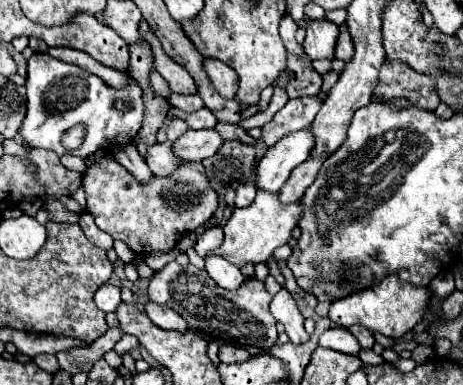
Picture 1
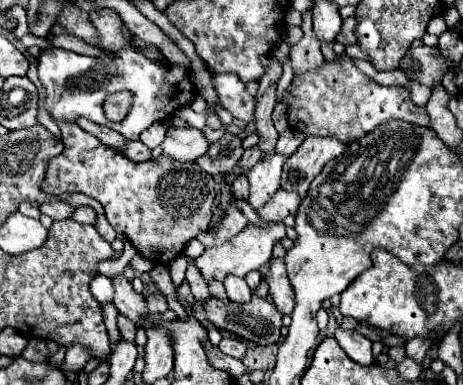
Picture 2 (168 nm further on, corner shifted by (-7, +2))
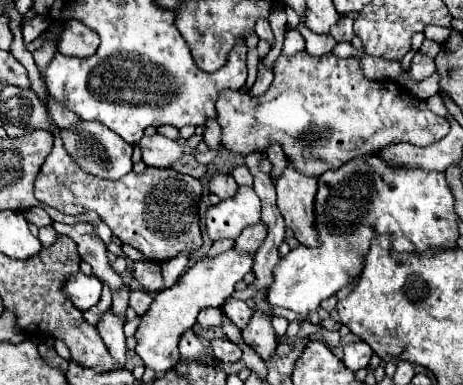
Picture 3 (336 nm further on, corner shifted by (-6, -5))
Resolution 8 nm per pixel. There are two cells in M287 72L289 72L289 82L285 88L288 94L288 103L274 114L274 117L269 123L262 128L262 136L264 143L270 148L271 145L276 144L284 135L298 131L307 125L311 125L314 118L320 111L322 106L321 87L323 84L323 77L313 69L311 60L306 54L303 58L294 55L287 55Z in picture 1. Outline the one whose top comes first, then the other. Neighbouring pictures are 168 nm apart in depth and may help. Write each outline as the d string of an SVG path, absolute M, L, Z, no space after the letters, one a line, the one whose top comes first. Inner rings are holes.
M288 54L287 72L290 78L285 90L289 99L321 95L323 77L313 69L306 54L303 58Z
M320 96L289 99L283 109L277 111L262 128L261 138L267 147L276 144L284 135L311 125L321 109L322 102Z

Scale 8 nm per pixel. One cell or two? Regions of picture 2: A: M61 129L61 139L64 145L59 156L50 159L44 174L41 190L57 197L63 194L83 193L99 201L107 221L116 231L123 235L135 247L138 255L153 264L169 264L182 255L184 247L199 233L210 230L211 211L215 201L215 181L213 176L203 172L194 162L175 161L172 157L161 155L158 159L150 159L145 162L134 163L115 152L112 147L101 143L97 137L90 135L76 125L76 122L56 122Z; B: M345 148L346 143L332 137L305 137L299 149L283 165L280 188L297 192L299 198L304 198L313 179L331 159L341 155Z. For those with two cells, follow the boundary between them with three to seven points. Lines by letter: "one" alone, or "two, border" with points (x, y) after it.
A: one
B: one

